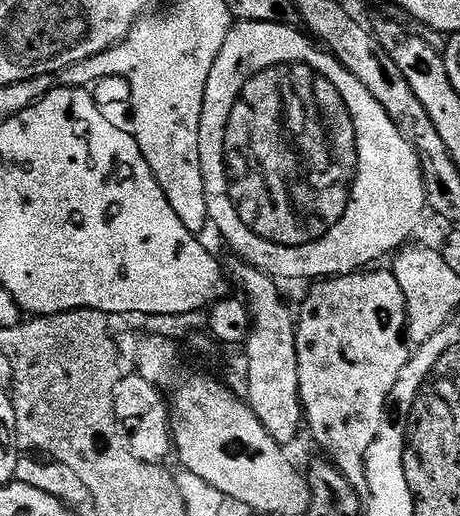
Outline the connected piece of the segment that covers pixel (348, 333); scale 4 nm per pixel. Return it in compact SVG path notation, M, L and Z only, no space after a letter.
M379 268L316 281L303 307L297 310L295 327L299 399L303 401L306 429L311 429L316 444L327 453L324 454L326 461L339 469L341 476L349 480L360 496L367 492L367 453L381 432L391 393L409 357L409 346L405 341L405 292L401 292L401 284L397 284L390 269L375 269Z

